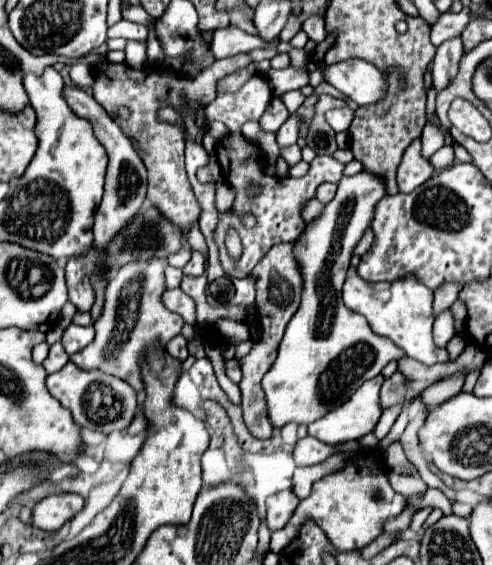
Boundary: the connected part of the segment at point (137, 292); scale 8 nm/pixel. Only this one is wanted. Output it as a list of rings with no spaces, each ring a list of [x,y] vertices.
[[[149,259],[145,263],[123,265],[105,287],[105,303],[101,317],[95,321],[95,339],[91,345],[71,355],[71,361],[85,371],[101,371],[107,375],[121,377],[137,393],[145,391],[141,377],[141,357],[155,343],[167,345],[175,335],[179,335],[183,319],[181,315],[169,311],[161,303],[165,291],[163,269],[167,267],[165,259]]]

